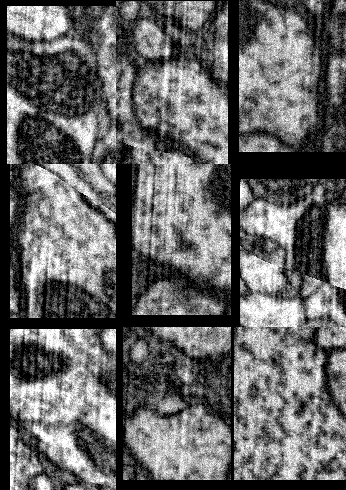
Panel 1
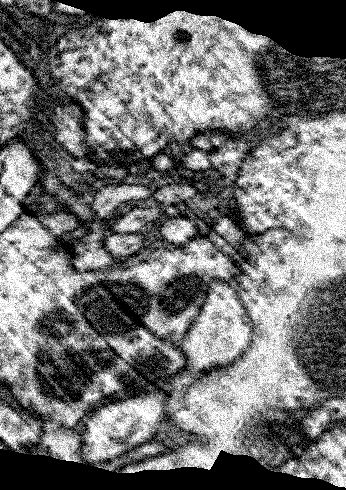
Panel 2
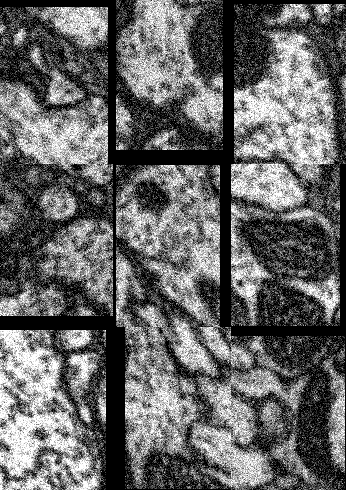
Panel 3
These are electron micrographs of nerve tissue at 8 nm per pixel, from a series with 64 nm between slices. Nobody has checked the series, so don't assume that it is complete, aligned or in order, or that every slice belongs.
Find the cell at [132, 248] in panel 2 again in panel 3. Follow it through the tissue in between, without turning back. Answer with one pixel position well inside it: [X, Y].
[213, 339]

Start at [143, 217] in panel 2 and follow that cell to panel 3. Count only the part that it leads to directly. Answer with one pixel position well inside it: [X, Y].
[189, 352]

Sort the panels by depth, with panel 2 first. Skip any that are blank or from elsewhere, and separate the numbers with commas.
2, 3, 1

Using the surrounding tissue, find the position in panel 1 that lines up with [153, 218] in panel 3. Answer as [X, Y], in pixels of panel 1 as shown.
[37, 385]

